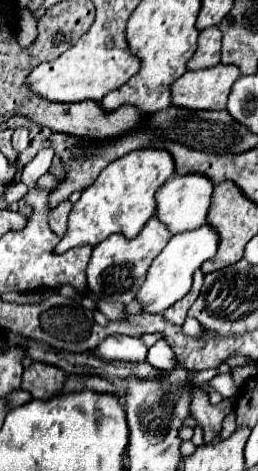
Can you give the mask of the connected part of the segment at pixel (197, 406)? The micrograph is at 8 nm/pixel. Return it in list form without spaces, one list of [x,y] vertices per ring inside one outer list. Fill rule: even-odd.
[[[193,385],[193,389],[191,389],[191,417],[205,431],[205,443],[215,441],[215,437],[221,429],[221,421],[227,413],[231,413],[231,407],[233,407],[233,403],[229,399],[221,401],[219,405],[211,405],[209,395],[201,387]]]

